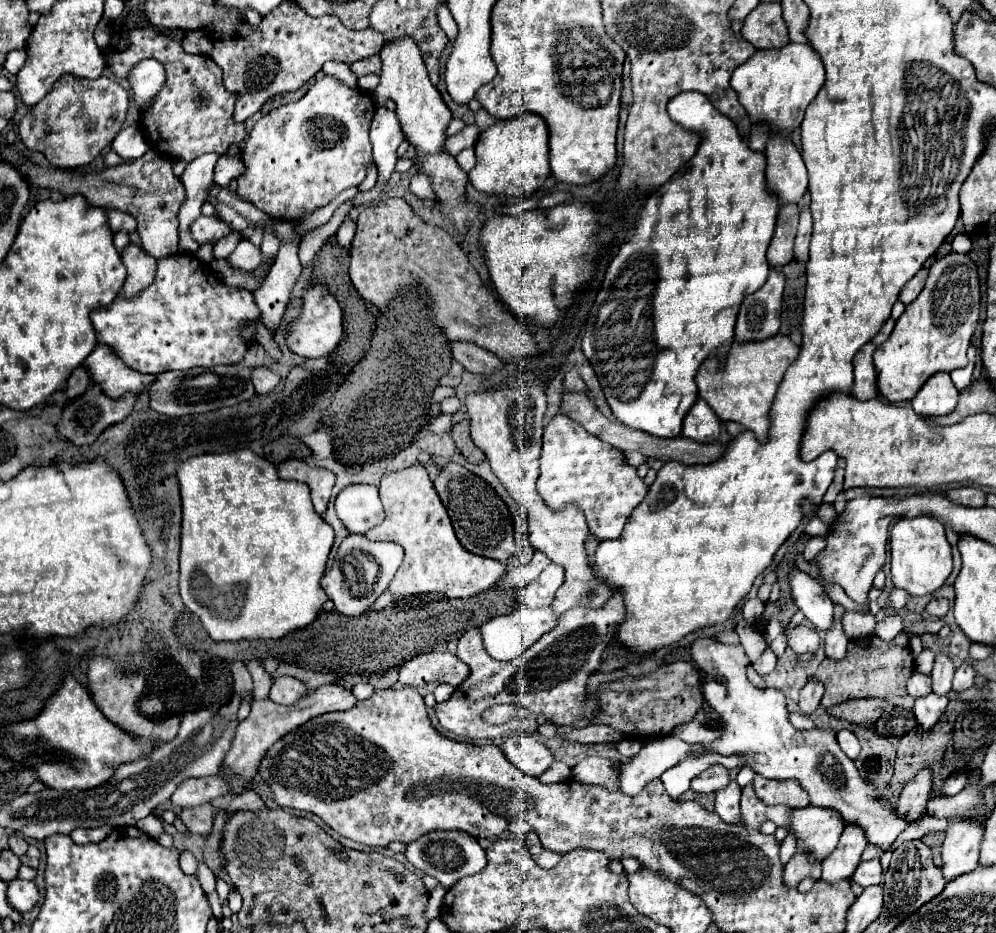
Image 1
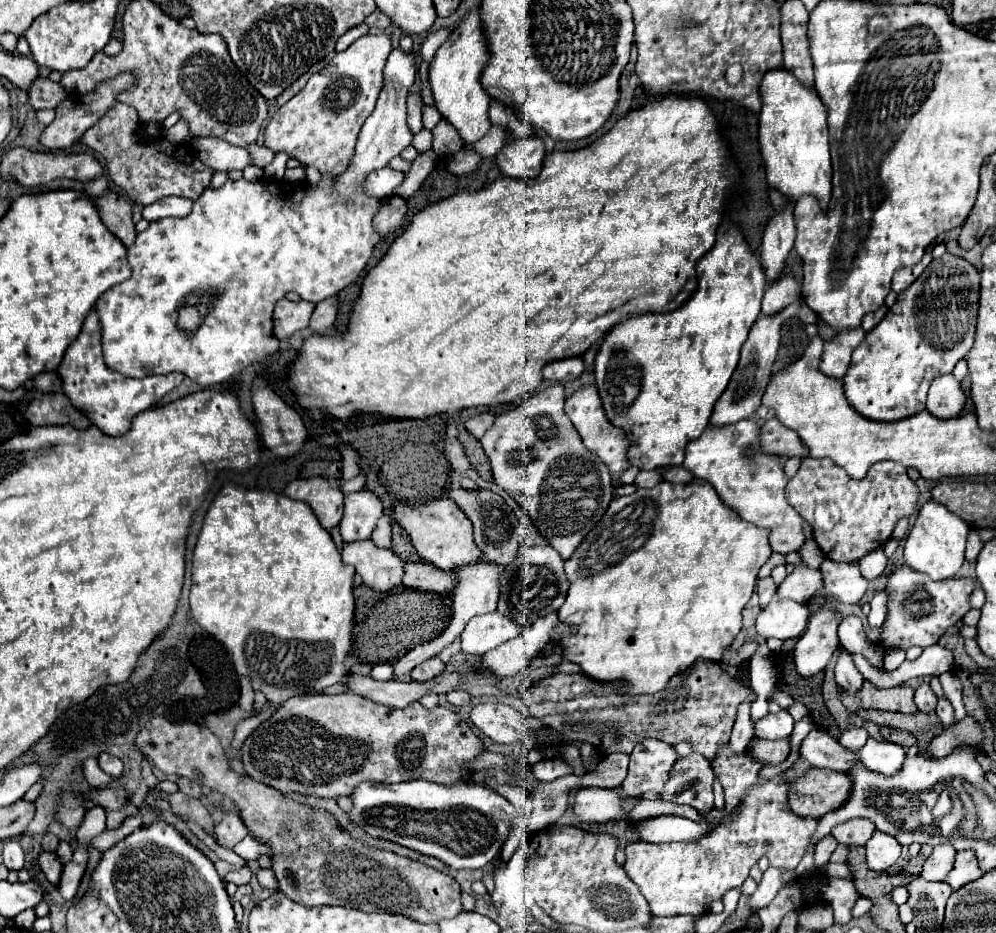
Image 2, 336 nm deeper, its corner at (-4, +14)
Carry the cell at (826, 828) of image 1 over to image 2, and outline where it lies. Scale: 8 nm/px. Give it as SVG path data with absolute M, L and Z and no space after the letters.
M728 746L720 750L716 762L712 762L714 774L724 788L726 810L732 810L742 802L740 814L716 826L710 834L692 842L630 842L626 844L626 872L638 884L640 892L648 900L654 916L702 916L708 912L714 900L720 900L726 890L740 888L748 876L748 870L760 856L768 856L770 866L796 868L812 844L812 836L818 828L818 820L806 820L796 816L788 806L788 784L782 778L758 780L760 764L744 754L732 754Z

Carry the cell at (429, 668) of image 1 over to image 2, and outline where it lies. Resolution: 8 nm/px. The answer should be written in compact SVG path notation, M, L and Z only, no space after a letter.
M434 656L434 658L428 658L428 660L424 660L422 664L418 664L418 666L410 672L410 676L412 676L412 680L416 680L416 682L428 682L428 680L432 680L434 676L438 676L442 670L444 670L444 662L442 662L438 656Z

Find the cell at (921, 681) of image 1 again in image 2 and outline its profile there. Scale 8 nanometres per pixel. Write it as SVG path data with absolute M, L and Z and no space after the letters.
M922 682L916 692L914 692L914 702L918 706L918 710L924 710L924 712L932 712L936 708L936 694L930 690L930 684L928 682Z

